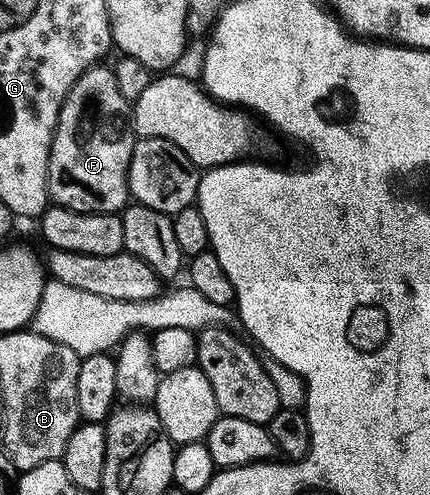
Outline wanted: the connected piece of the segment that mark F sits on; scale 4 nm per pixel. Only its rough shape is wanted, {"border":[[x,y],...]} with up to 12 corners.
{"border":[[113,67],[68,90],[46,191],[74,212],[131,199],[131,101]]}

